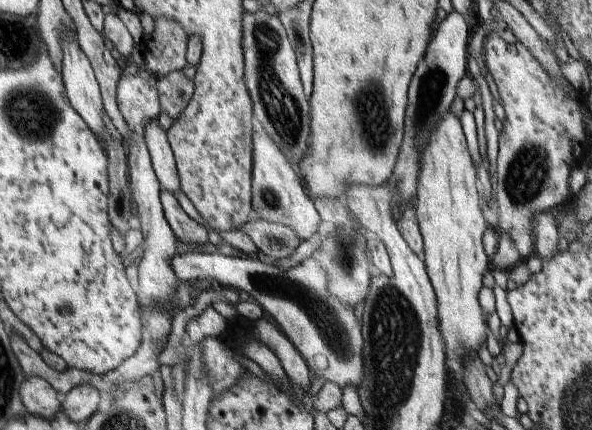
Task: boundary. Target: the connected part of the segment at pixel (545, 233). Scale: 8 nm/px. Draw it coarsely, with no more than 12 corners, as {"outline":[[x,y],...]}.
{"outline":[[551,211],[532,221],[537,255],[551,259],[560,233]]}

